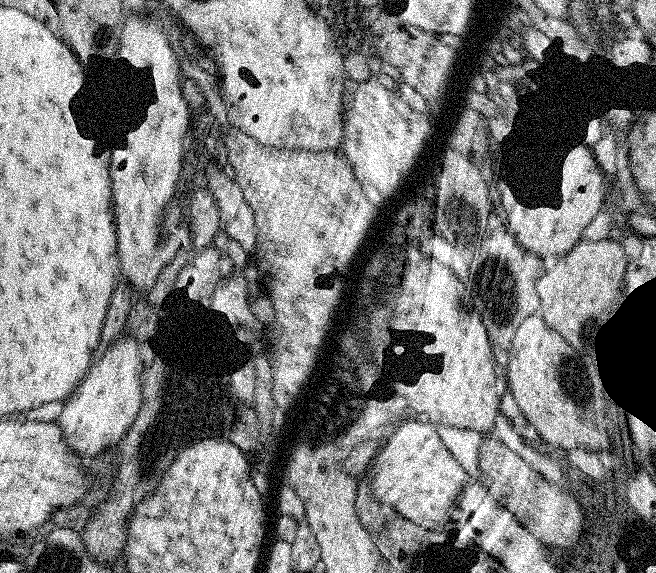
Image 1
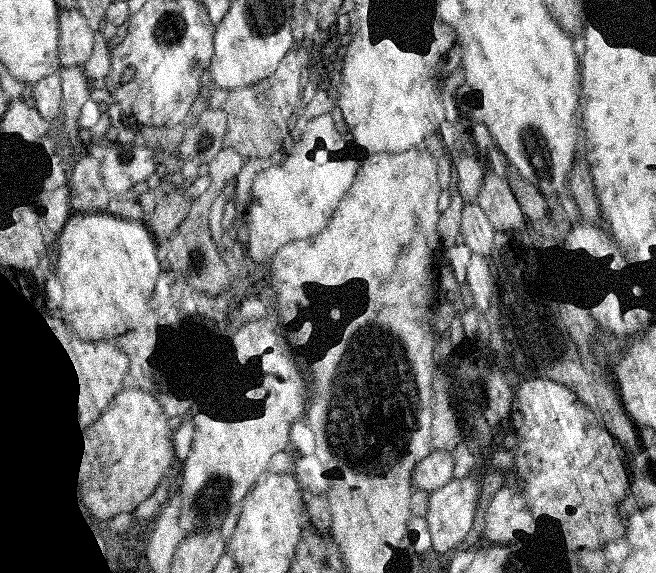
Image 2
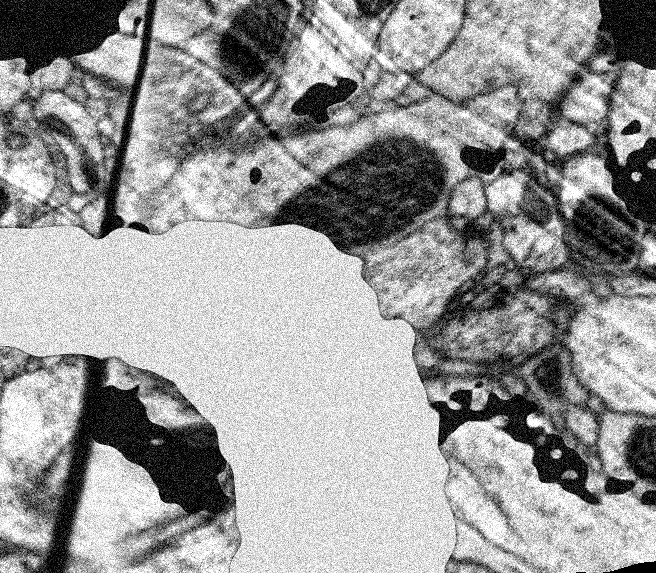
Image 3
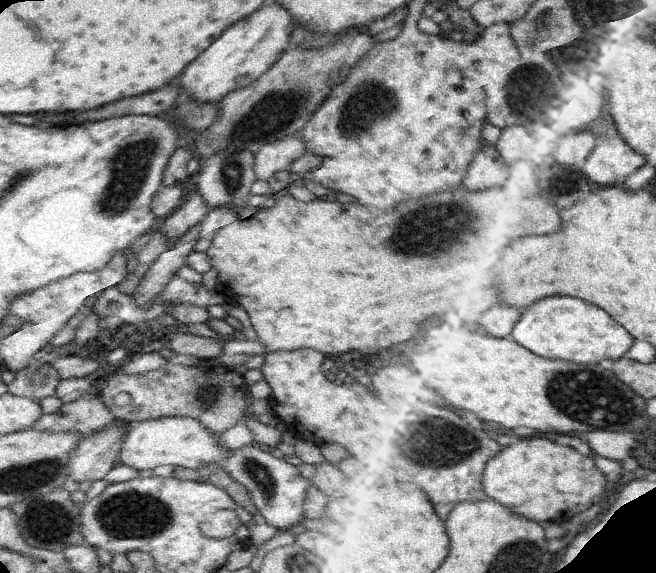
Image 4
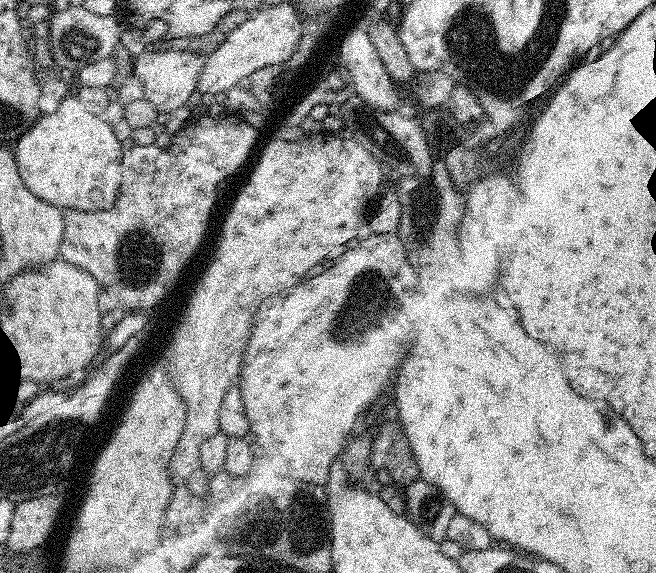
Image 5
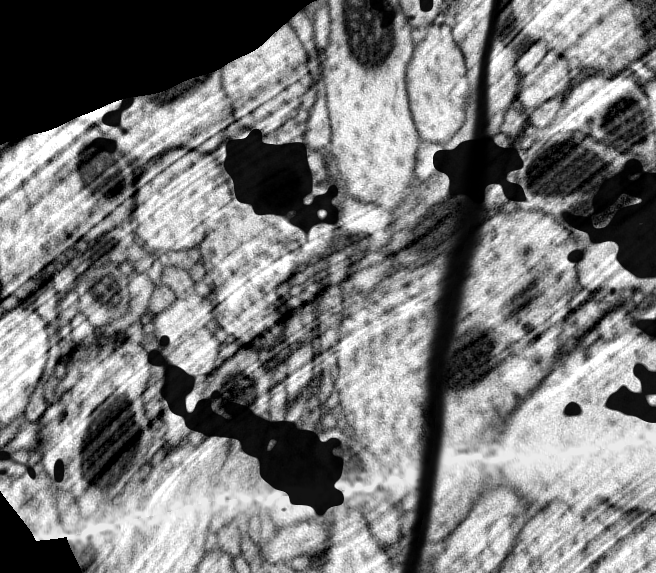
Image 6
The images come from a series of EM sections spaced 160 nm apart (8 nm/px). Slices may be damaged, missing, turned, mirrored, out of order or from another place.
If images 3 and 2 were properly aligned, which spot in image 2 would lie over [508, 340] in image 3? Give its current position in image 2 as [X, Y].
[583, 452]

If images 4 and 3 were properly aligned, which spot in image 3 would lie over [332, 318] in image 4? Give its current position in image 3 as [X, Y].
[197, 195]

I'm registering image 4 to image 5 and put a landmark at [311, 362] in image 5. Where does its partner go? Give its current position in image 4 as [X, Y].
[406, 141]

